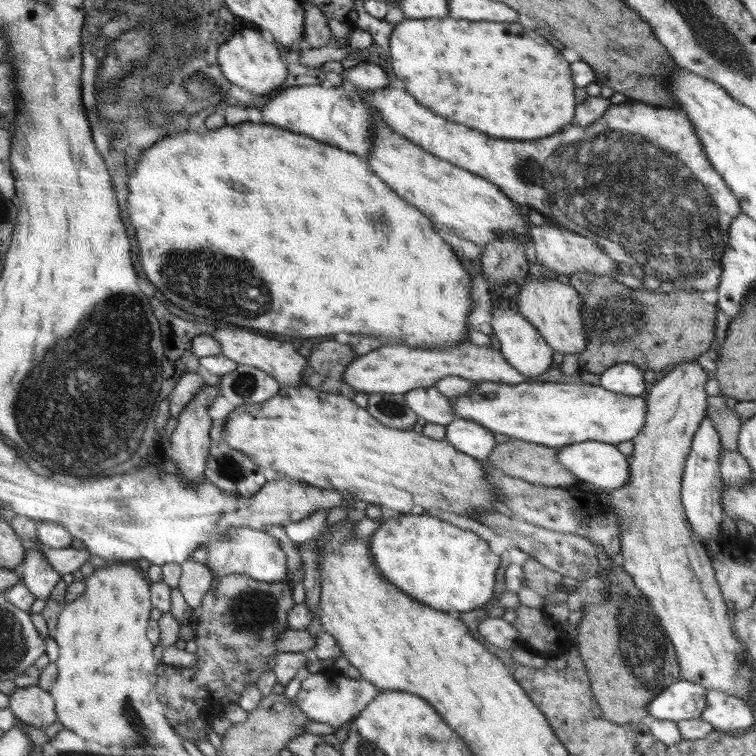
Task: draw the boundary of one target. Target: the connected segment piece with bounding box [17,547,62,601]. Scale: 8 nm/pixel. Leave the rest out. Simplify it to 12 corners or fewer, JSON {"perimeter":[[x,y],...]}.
{"perimeter":[[38,547],[17,570],[36,599],[49,599],[62,576]]}

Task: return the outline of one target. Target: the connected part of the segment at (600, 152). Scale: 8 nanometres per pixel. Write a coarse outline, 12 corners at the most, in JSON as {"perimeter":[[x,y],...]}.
{"perimeter":[[355,88],[426,152],[665,290],[716,290],[740,201],[680,109],[536,140]]}

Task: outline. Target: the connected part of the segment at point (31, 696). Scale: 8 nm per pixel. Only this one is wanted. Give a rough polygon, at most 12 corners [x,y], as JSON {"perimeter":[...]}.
{"perimeter":[[38,685],[9,694],[16,719],[57,728],[56,700]]}

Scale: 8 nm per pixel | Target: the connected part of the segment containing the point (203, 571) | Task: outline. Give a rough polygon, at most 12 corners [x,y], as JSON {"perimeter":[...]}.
{"perimeter":[[193,558],[181,564],[177,589],[198,608],[212,572]]}

